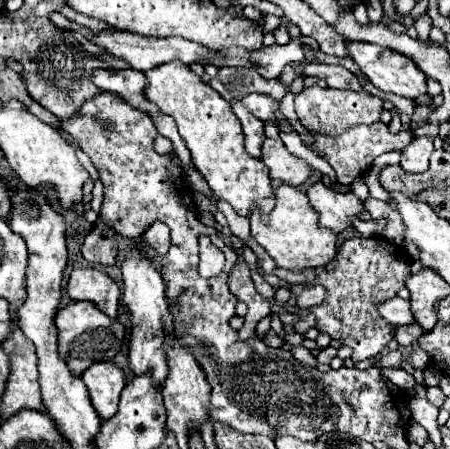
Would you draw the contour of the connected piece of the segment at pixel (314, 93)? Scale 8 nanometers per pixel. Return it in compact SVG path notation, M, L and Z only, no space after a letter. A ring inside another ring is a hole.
M318 84L304 88L302 94L298 94L294 100L295 112L298 118L308 130L312 132L324 132L330 136L336 136L344 132L344 128L352 124L372 124L380 120L382 112L382 100L378 96L372 96L364 90L334 90L334 88L322 88Z

